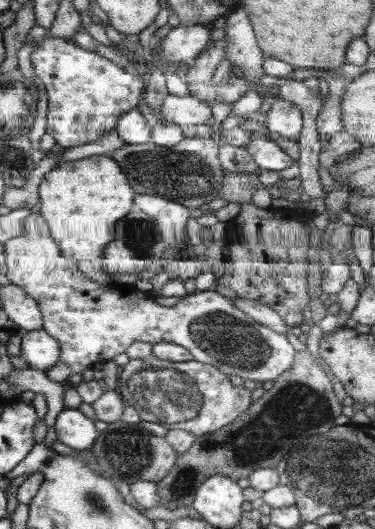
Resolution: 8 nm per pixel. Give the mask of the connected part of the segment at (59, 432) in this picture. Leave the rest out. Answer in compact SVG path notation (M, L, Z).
M64 407L53 426L57 440L75 451L90 449L97 434L93 420L76 408Z

